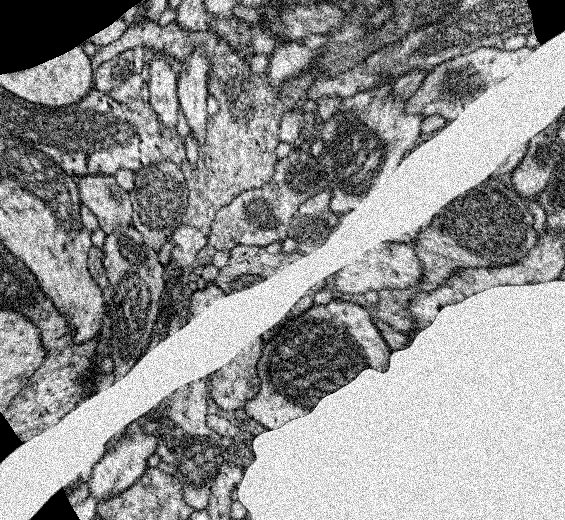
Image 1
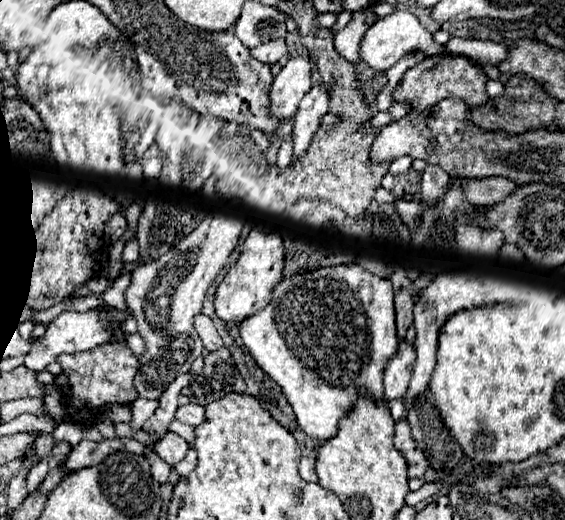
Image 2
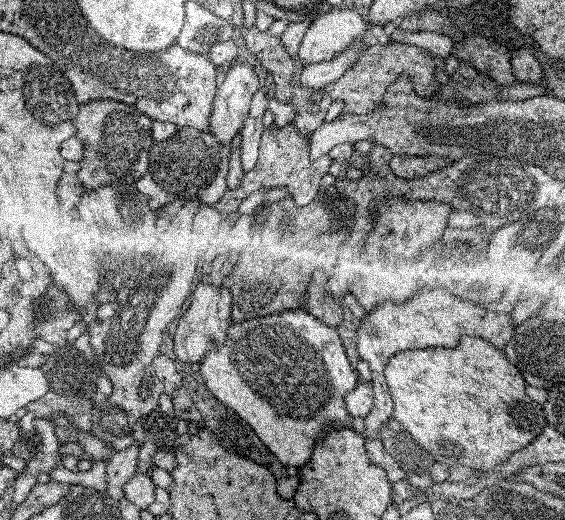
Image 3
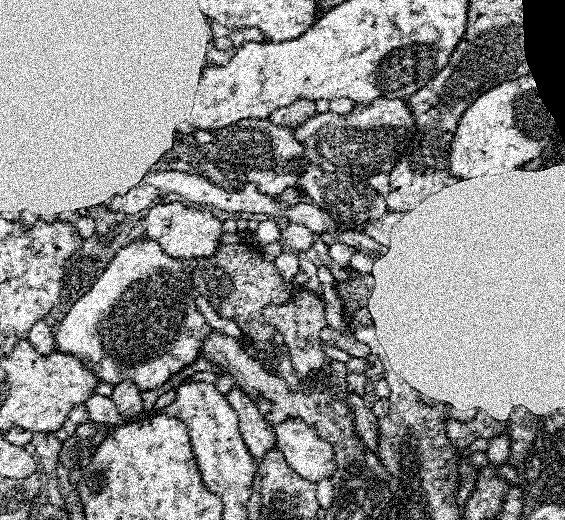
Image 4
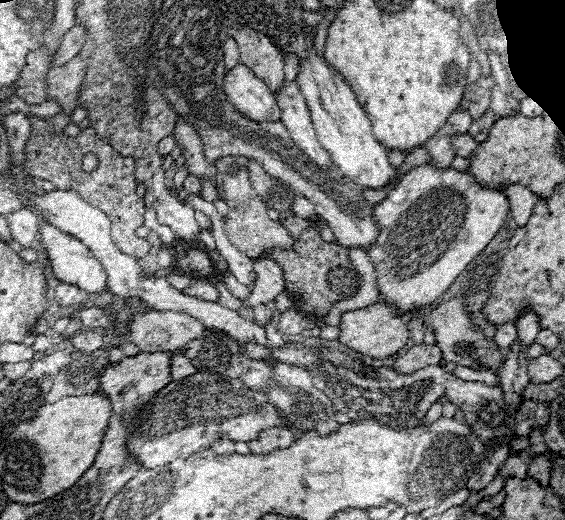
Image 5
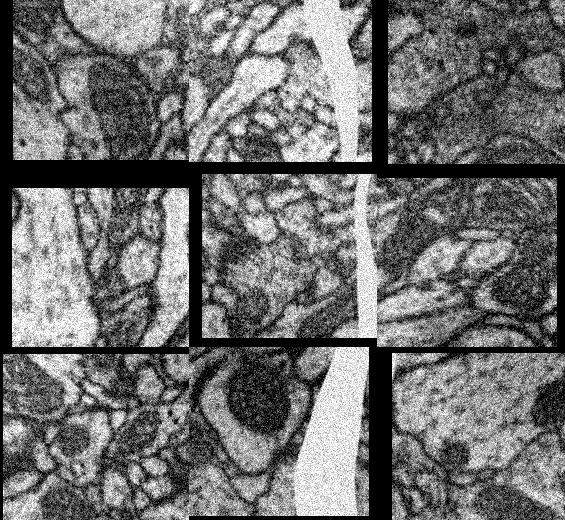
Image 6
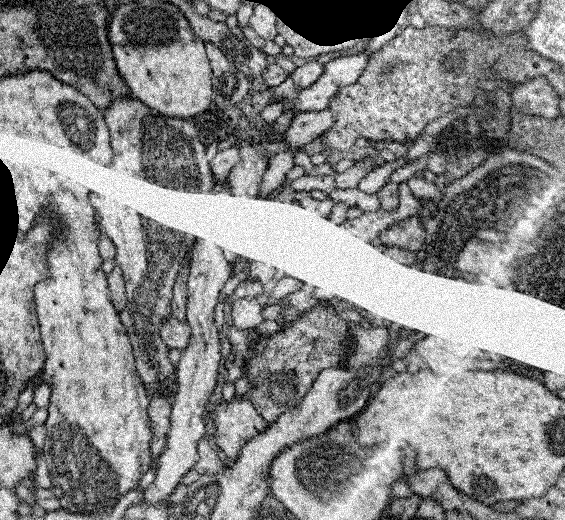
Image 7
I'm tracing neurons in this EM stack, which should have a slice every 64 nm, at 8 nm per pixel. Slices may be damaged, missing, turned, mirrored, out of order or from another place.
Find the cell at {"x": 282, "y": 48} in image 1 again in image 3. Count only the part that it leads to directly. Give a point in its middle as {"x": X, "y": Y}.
{"x": 554, "y": 135}

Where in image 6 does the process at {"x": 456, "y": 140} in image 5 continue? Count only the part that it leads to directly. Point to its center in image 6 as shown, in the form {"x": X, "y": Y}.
{"x": 363, "y": 452}

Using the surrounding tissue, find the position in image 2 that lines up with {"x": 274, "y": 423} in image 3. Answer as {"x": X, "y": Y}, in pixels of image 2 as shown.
{"x": 310, "y": 392}

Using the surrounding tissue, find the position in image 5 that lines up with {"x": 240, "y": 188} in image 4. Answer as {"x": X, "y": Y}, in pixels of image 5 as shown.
{"x": 318, "y": 371}

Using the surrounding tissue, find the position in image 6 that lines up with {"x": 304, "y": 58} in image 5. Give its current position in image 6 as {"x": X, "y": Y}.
{"x": 494, "y": 303}

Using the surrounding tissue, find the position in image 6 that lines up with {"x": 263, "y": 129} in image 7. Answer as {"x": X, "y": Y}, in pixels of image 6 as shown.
{"x": 198, "y": 74}

